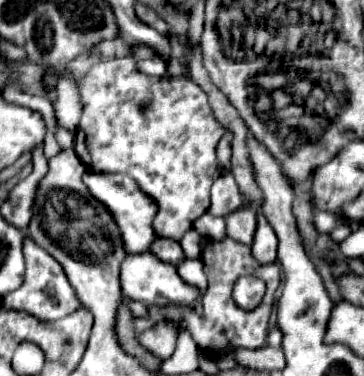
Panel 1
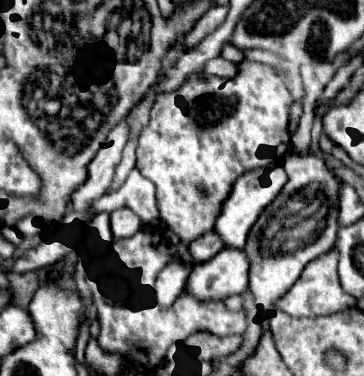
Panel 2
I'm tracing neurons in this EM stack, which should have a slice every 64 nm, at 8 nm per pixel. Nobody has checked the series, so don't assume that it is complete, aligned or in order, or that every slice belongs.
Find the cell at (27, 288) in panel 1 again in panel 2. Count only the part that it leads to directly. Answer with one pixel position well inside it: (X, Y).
(318, 291)

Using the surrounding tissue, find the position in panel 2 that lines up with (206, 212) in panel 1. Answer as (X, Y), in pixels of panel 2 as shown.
(157, 212)

